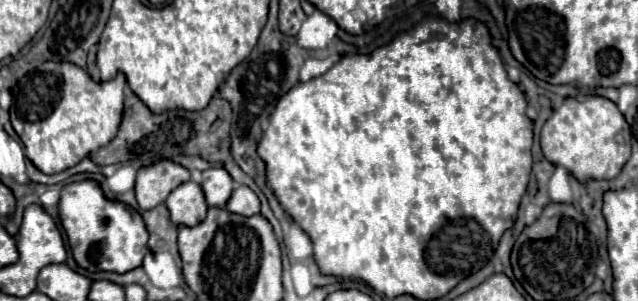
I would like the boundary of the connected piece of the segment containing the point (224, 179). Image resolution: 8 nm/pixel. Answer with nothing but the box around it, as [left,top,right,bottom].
[202,168,234,206]

